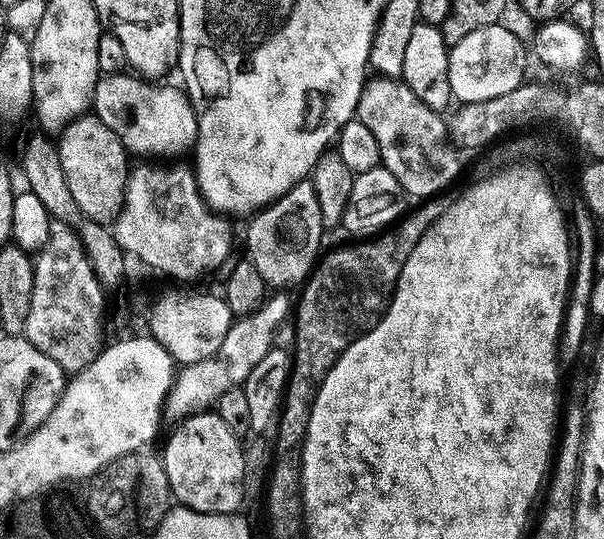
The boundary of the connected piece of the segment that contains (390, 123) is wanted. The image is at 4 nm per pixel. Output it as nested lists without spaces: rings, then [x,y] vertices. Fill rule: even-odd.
[[[379,75],[373,78],[373,81],[372,78],[365,80],[364,90],[358,99],[356,117],[366,123],[366,127],[370,127],[370,132],[374,134],[374,139],[378,139],[380,163],[386,171],[390,171],[390,175],[394,175],[394,179],[398,179],[405,194],[412,199],[435,198],[443,189],[450,188],[464,169],[464,161],[460,158],[461,150],[450,140],[450,129],[445,118],[443,121],[440,118],[443,116],[437,110],[426,107],[426,103],[422,103],[422,99],[418,99],[418,95],[414,95],[414,91],[410,91],[403,80]]]

